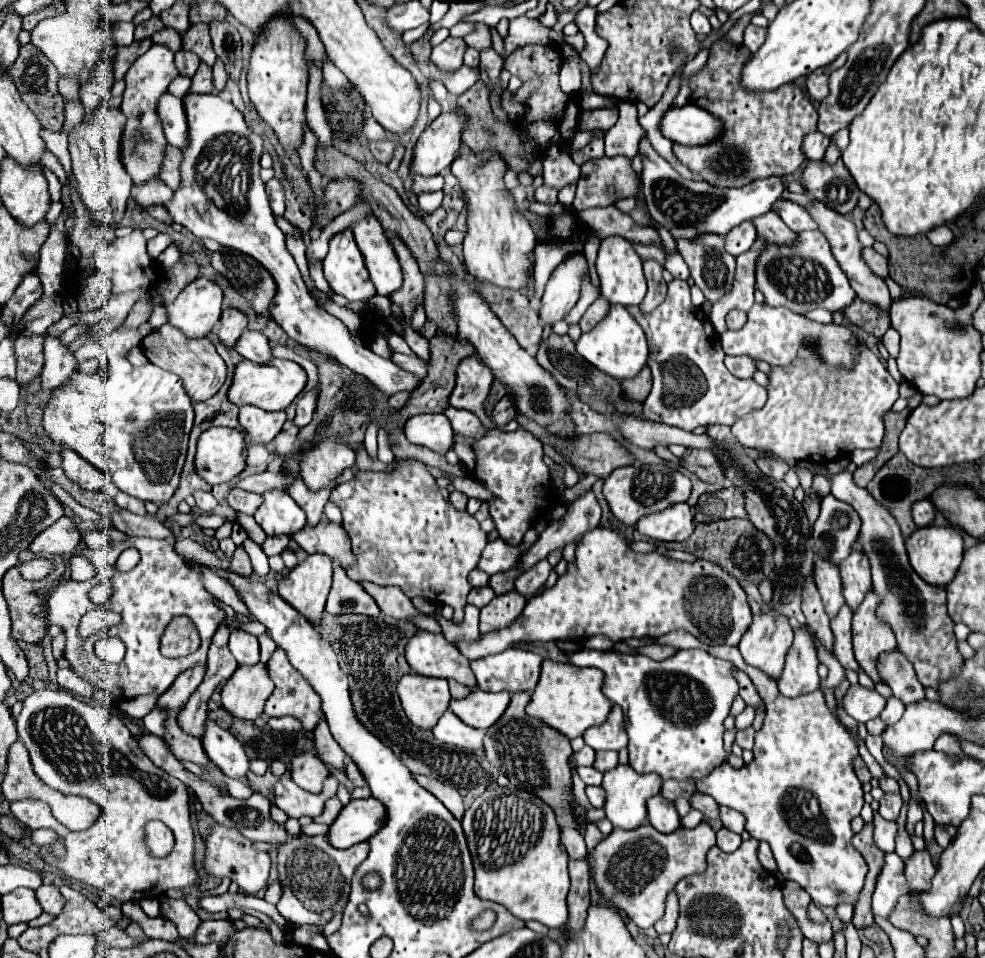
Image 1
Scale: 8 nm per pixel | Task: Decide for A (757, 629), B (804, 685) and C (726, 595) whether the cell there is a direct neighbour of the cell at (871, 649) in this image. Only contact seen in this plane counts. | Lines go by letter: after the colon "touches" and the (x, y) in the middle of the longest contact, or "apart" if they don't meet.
A: apart
B: apart
C: apart

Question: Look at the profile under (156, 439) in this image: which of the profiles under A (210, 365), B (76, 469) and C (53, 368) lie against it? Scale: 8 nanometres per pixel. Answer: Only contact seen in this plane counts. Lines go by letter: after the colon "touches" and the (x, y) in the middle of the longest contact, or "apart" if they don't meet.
A: touches (177, 375)
B: touches (85, 459)
C: touches (64, 381)

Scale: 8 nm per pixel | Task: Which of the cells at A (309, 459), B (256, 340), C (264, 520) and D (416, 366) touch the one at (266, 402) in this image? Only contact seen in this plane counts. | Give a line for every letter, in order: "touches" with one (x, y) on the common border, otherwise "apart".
A: apart
B: touches (255, 362)
C: apart
D: apart

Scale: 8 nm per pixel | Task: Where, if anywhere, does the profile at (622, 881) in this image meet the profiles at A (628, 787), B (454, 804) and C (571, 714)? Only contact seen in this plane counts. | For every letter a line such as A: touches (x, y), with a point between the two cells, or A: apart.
A: touches (630, 829)
B: apart
C: apart

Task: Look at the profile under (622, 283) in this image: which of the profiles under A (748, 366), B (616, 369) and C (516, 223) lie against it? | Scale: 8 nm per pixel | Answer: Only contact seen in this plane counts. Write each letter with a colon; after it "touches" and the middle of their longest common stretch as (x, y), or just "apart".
A: apart
B: touches (619, 304)
C: apart

